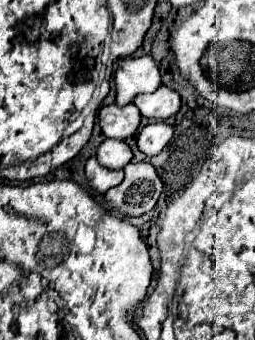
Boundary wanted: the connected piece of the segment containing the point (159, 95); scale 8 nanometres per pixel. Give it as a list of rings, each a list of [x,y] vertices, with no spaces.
[[[159,86],[151,94],[139,94],[133,104],[141,110],[141,116],[145,118],[167,120],[179,112],[181,96],[167,86]]]

